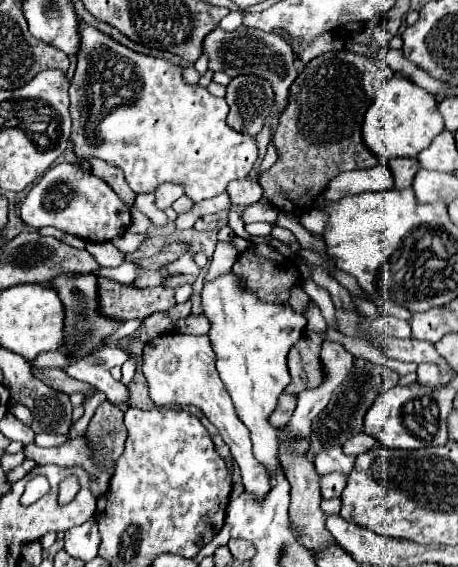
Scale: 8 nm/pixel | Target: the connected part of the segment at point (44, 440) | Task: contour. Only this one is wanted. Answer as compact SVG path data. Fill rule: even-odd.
M43 432L43 434L37 434L37 436L35 436L35 444L37 444L37 446L43 446L43 448L55 448L55 446L61 446L61 444L67 442L67 440L69 440L67 434L65 434L65 436L63 436L63 434L59 436L59 434L45 434L45 432Z

